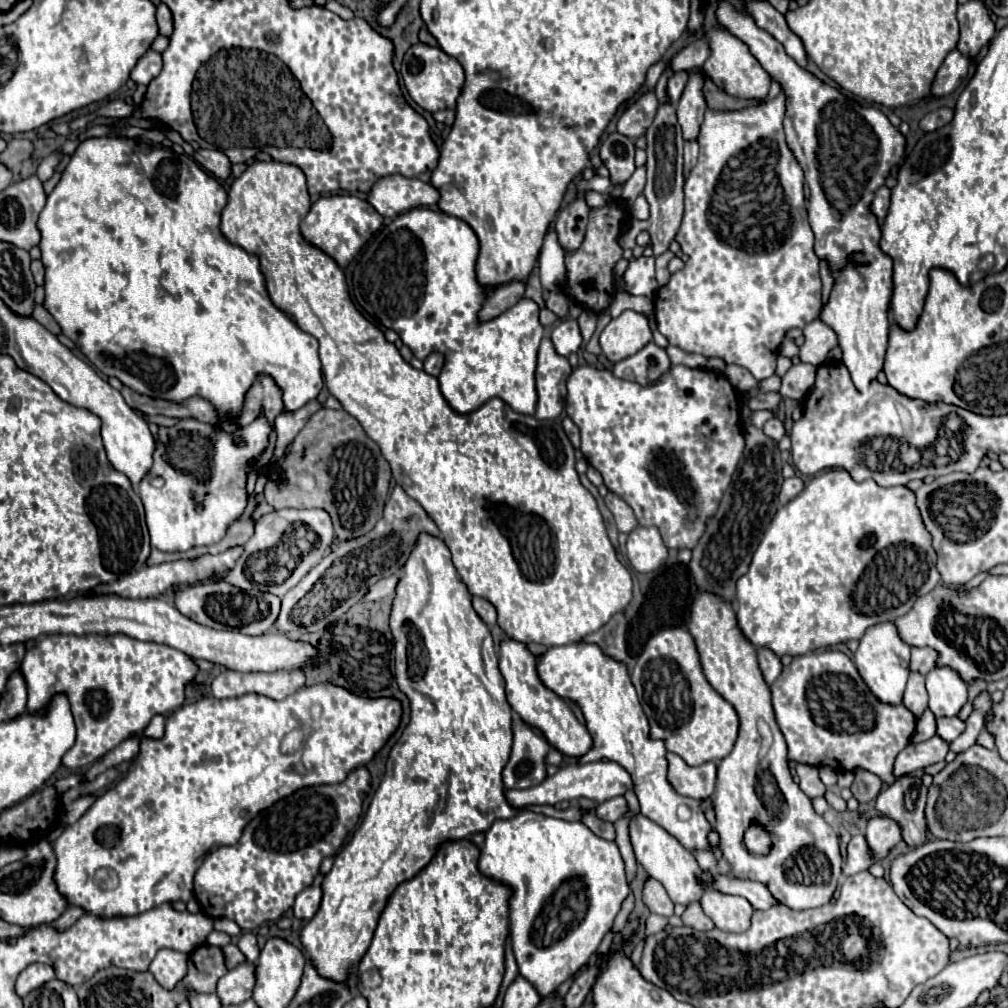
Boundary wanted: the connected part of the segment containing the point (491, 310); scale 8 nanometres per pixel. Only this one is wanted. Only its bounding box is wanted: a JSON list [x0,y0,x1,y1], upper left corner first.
[478,281,526,323]

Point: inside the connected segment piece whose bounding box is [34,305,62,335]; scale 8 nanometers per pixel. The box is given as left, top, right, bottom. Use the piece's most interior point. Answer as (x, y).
(41, 315)

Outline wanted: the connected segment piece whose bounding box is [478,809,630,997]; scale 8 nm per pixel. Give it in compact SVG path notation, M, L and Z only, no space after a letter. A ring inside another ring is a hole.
M528 809L518 811L510 819L496 821L486 831L478 867L486 877L512 887L510 935L514 957L520 975L526 977L542 997L558 989L588 963L630 893L624 861L616 843L596 837L582 821L554 819ZM568 879L574 879L574 887L570 895L560 899L560 917L558 909L552 913L544 911Z

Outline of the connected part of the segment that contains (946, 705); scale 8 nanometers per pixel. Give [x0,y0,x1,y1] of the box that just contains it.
[926,667,968,717]

